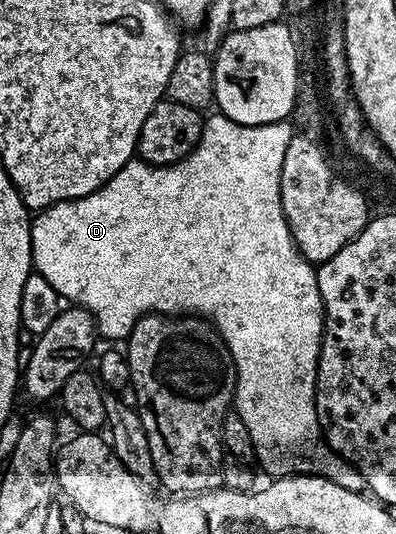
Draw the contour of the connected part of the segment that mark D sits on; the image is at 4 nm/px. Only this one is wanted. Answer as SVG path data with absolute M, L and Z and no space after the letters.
M210 113L204 119L201 139L197 141L196 148L181 161L172 162L170 166L152 166L150 162L130 160L95 192L82 198L72 198L70 202L56 202L54 206L48 206L40 211L32 219L29 227L33 270L41 274L43 280L47 280L47 284L51 284L51 288L55 288L55 292L66 303L86 310L97 325L98 335L102 339L110 338L113 341L110 343L113 344L117 344L120 338L121 341L128 339L137 321L147 314L204 318L221 335L225 347L229 349L229 355L233 357L233 367L237 369L235 410L240 414L243 424L247 424L256 457L259 462L261 458L262 464L270 470L270 475L320 474L322 478L329 478L348 490L364 491L366 484L359 471L348 462L344 462L338 454L334 454L325 445L317 424L317 405L313 403L313 389L317 387L317 357L321 347L321 325L325 323L325 316L321 308L314 263L308 262L293 242L280 202L280 172L283 169L283 156L286 155L287 144L291 143L295 136L294 123L286 120L248 126L231 120L228 113L212 114Z

